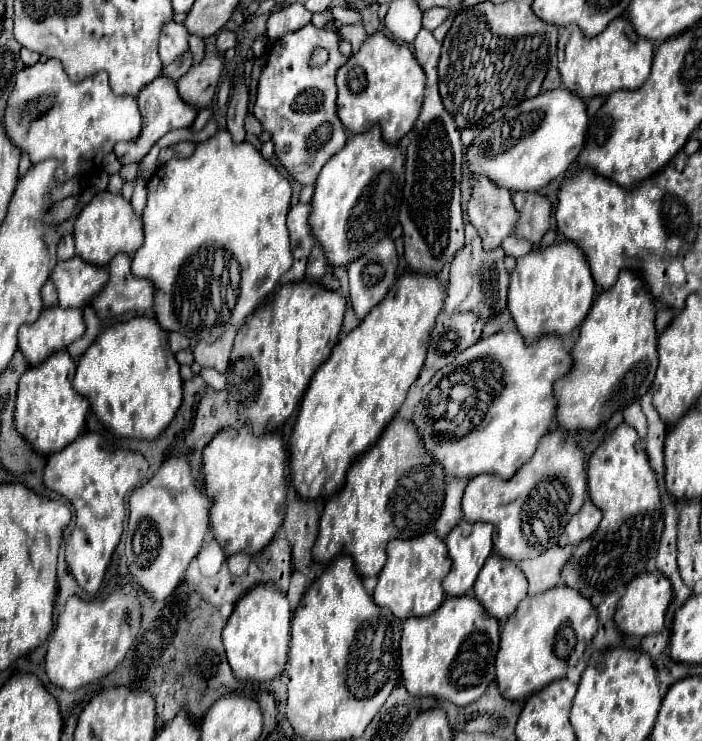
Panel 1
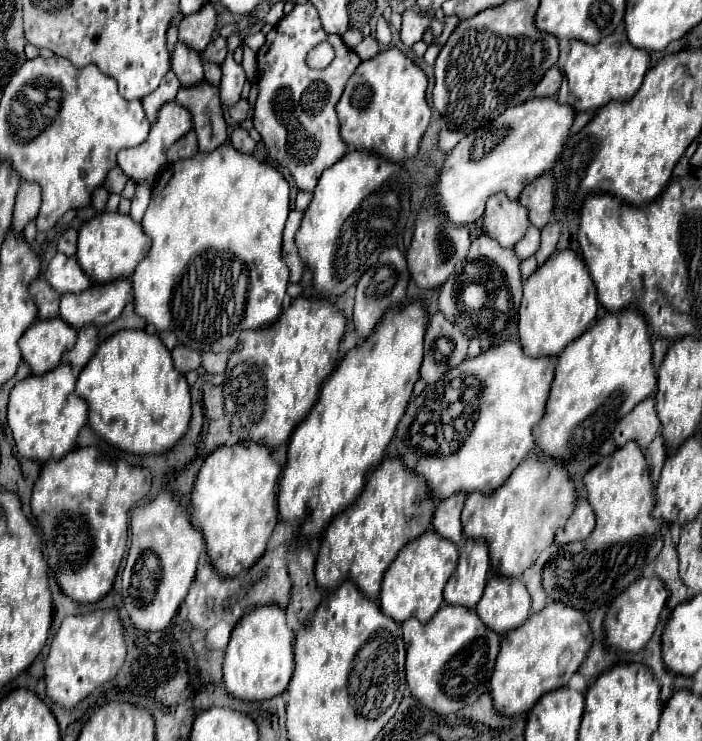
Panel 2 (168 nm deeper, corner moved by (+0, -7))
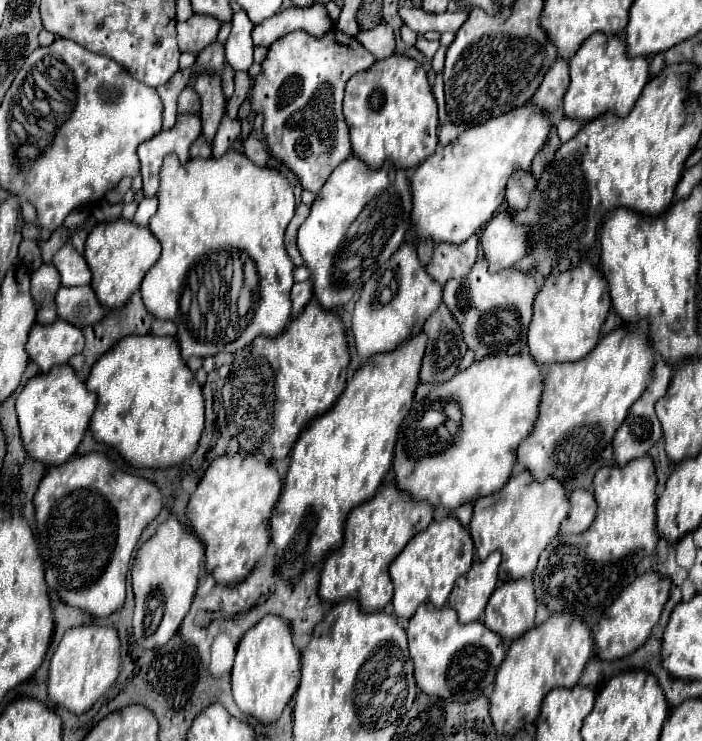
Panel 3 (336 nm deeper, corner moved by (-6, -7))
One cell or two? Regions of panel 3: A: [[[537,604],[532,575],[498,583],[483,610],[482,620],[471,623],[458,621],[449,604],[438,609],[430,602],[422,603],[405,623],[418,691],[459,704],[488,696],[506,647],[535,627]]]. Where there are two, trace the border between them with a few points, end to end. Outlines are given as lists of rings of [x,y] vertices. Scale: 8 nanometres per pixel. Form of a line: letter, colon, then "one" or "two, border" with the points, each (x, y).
A: two, border (482, 620), (495, 632), (507, 645)

